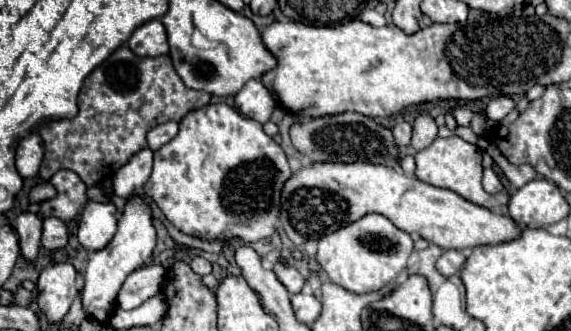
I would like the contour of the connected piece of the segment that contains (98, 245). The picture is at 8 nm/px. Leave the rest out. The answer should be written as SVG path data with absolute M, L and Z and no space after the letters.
M88 202L80 214L78 240L86 250L102 250L116 234L116 208L114 204Z

